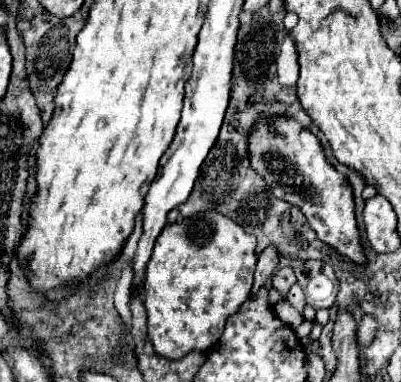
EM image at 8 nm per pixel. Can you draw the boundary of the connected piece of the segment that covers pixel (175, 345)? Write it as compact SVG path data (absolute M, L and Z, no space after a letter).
M216 211L180 217L178 223L168 223L164 231L160 231L144 277L148 337L158 355L164 355L166 359L182 359L188 351L208 351L218 343L228 317L236 315L242 303L246 303L250 297L256 269L254 249L256 237L248 235L238 223Z

